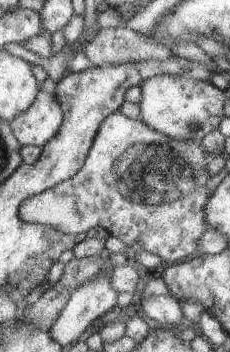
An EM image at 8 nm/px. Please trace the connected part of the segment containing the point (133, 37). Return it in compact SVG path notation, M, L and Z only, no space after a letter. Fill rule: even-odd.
M125 26L102 28L84 51L92 65L137 64L137 62L165 62L174 55L170 48L165 48Z

